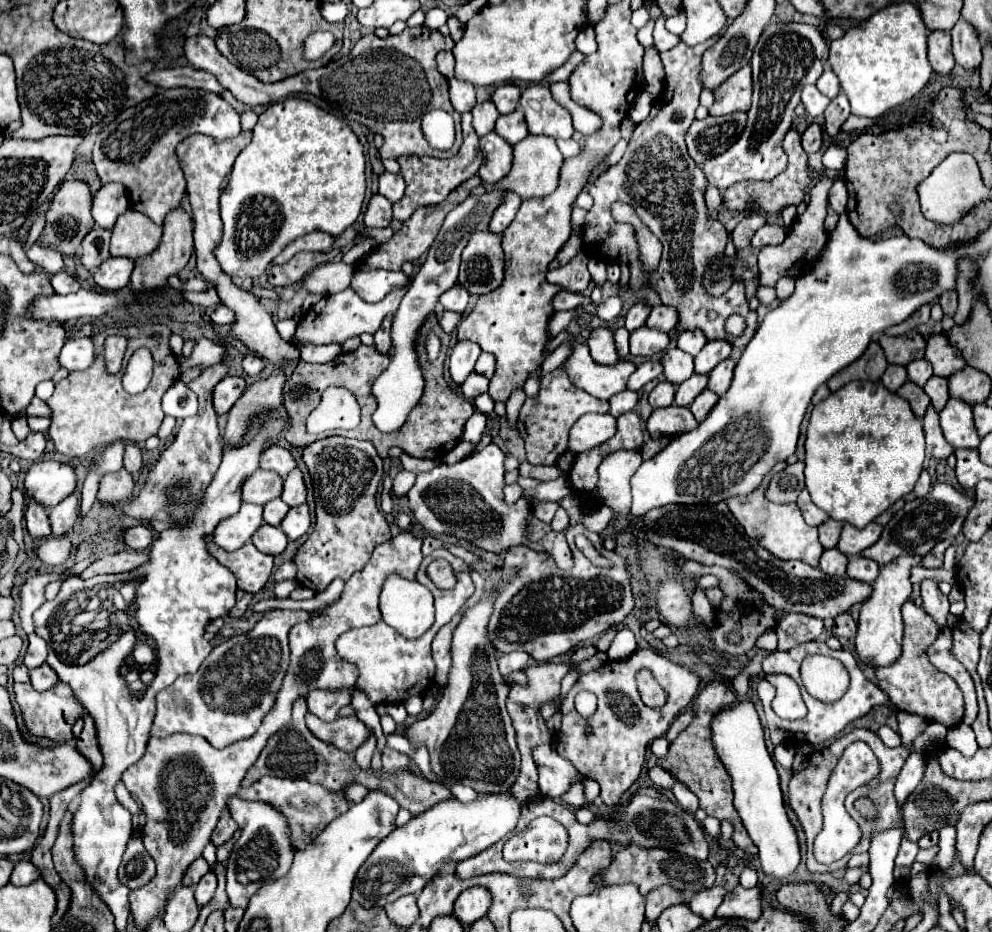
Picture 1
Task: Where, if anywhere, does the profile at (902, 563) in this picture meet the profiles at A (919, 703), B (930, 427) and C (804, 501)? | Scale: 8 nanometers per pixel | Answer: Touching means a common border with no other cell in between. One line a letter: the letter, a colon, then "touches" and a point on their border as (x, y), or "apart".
A: touches (902, 638)
B: apart
C: apart

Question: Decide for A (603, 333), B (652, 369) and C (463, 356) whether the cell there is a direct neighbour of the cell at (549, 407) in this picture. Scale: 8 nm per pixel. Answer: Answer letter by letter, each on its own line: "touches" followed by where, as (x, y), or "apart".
A: apart
B: apart
C: apart

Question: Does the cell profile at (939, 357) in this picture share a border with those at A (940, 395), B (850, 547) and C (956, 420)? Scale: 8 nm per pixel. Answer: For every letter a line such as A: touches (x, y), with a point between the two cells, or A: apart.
A: touches (940, 376)
B: apart
C: apart

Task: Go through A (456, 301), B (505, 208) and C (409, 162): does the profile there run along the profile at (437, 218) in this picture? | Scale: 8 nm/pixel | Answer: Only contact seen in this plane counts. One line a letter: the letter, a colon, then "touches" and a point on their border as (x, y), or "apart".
A: apart
B: apart
C: touches (440, 201)

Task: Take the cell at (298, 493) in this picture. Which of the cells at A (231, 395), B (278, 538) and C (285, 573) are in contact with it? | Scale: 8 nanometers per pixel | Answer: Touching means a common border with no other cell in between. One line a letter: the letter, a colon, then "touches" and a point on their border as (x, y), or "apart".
A: apart
B: apart
C: apart

